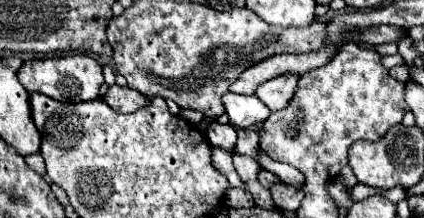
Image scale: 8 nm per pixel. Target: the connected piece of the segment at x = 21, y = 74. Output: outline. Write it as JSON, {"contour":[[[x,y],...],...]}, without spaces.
{"contour":[[[72,54],[64,58],[44,58],[44,60],[26,60],[18,70],[18,80],[28,92],[40,92],[60,102],[88,102],[100,98],[100,86],[104,84],[102,66],[86,56]]]}

